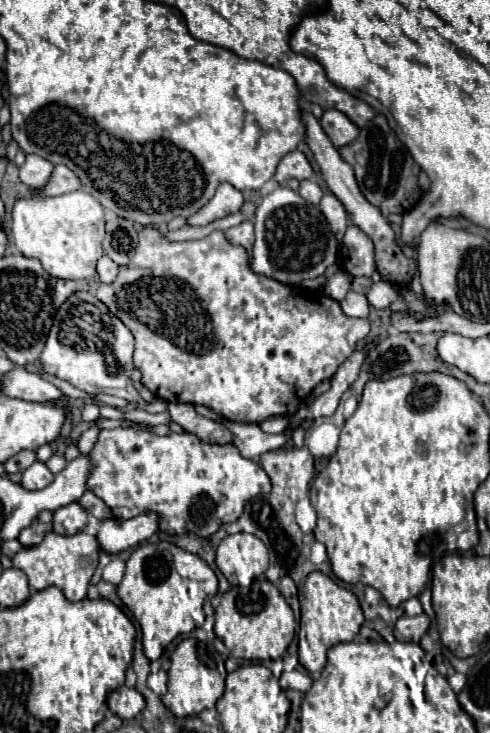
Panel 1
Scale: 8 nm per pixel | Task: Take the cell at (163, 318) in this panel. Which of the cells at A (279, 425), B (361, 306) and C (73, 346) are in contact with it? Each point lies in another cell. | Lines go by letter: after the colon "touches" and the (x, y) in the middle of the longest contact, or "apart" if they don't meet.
A: touches (274, 416)
B: touches (347, 315)
C: touches (121, 322)

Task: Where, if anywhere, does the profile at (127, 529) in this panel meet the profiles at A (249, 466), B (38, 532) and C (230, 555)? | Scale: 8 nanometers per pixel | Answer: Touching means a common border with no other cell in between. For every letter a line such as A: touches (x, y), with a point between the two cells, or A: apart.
A: touches (140, 514)
B: apart
C: apart

